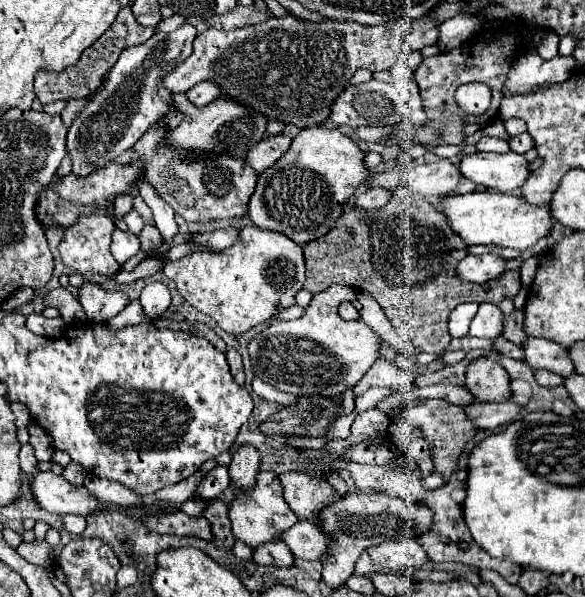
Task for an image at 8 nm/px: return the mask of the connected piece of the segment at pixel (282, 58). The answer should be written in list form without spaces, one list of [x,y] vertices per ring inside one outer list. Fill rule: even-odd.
[[[272,16],[262,24],[238,28],[232,32],[222,32],[208,28],[198,34],[194,40],[194,52],[184,60],[184,70],[190,74],[202,74],[202,78],[224,78],[224,96],[232,96],[238,102],[264,112],[270,120],[282,120],[286,124],[294,124],[298,128],[318,126],[328,120],[332,100],[348,86],[348,80],[358,68],[368,70],[390,70],[390,66],[398,60],[400,52],[420,50],[424,46],[438,42],[436,24],[420,18],[402,18],[398,22],[388,22],[380,26],[362,26],[356,22],[308,22],[296,16]]]

